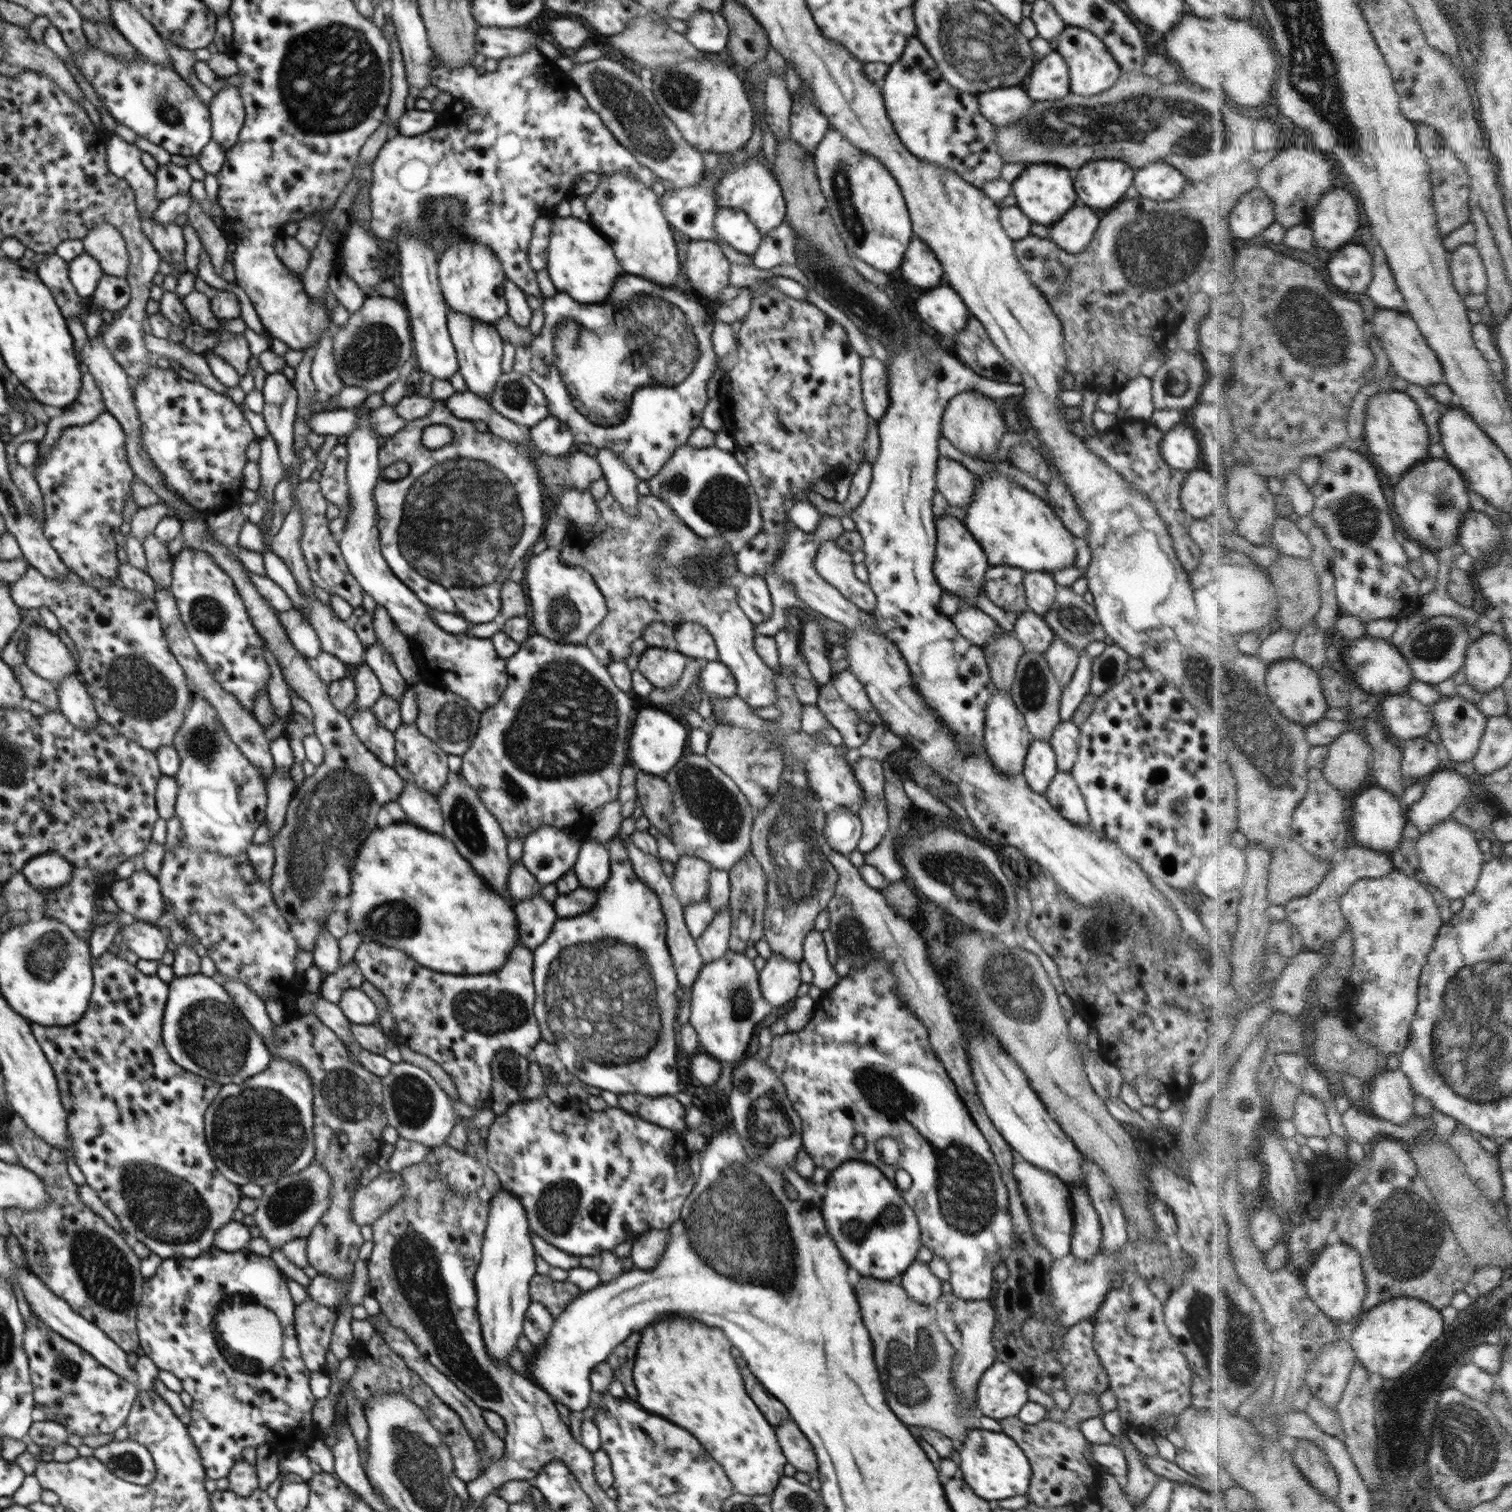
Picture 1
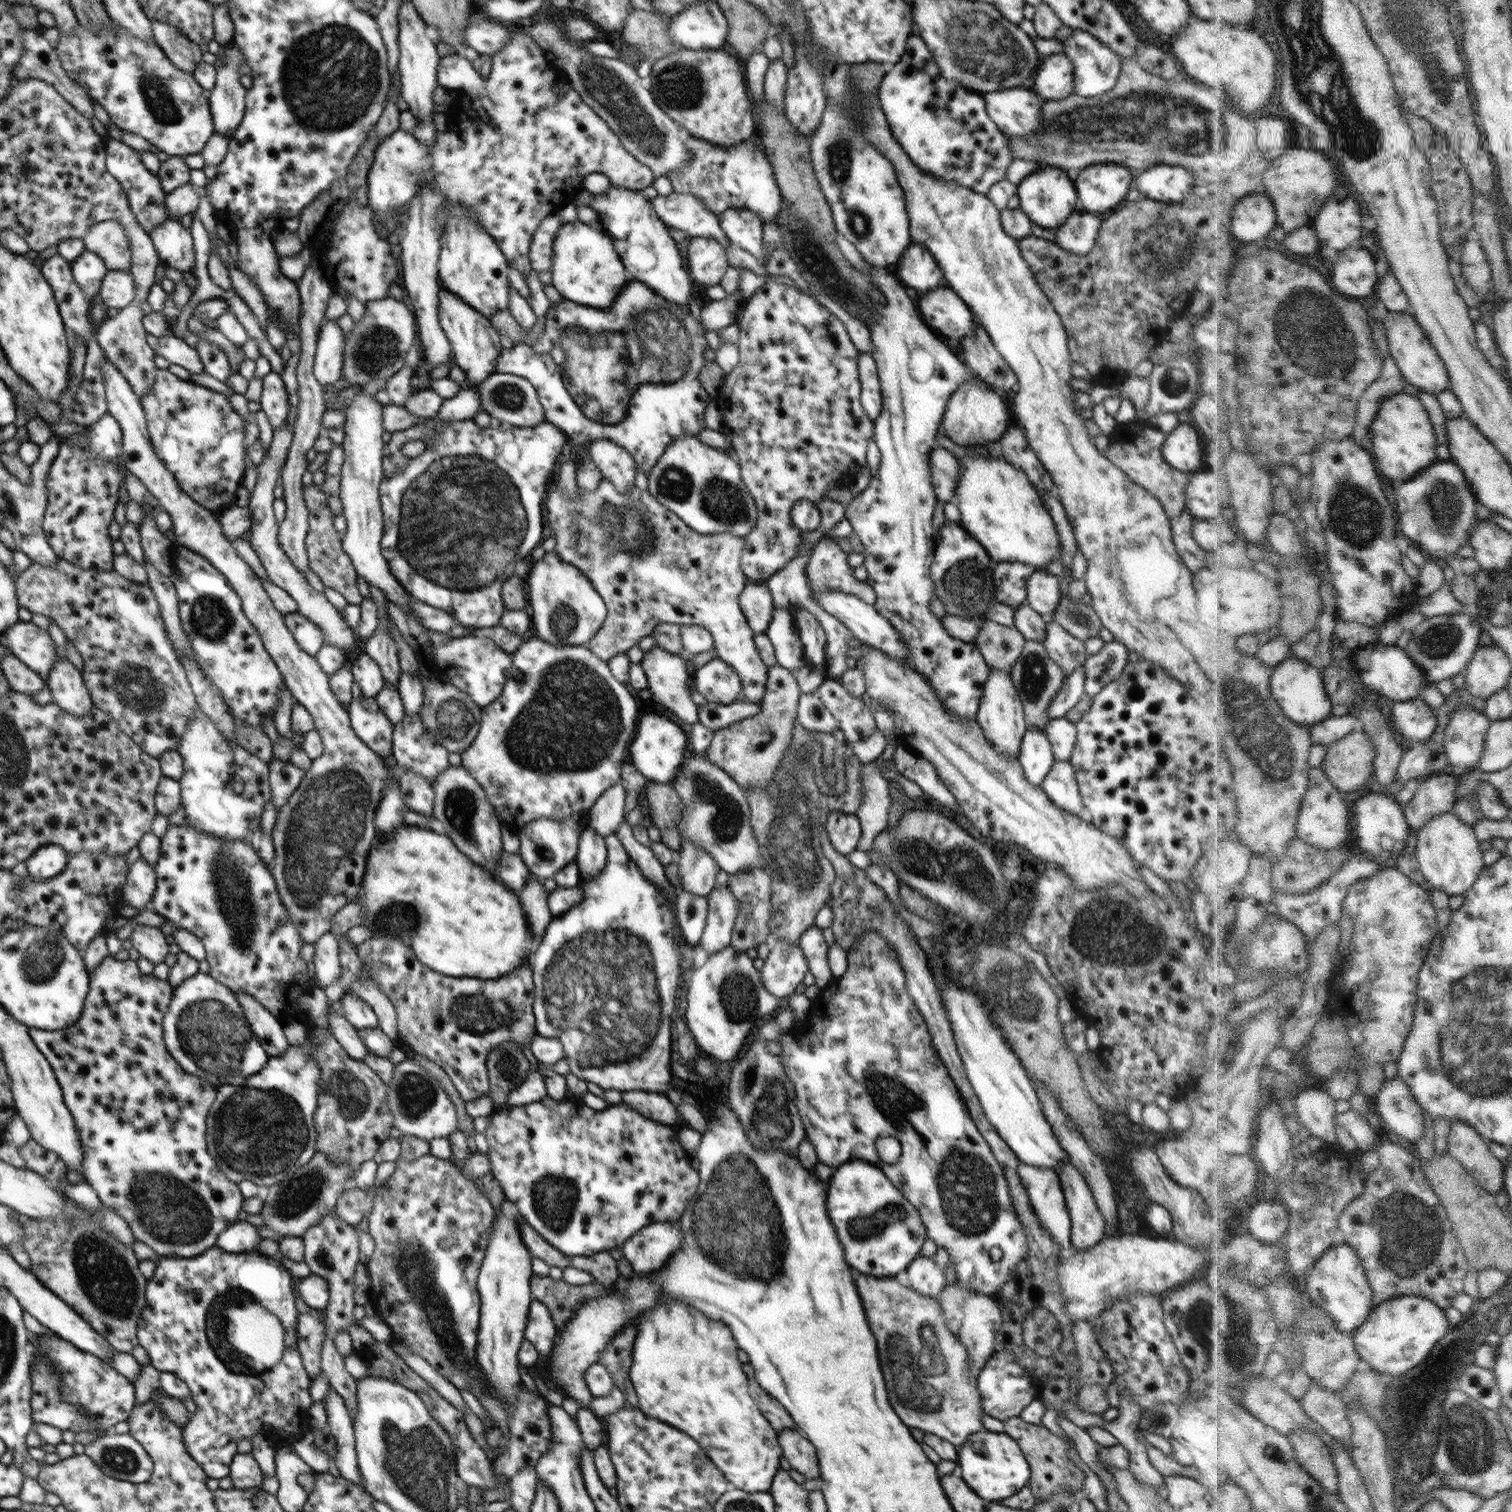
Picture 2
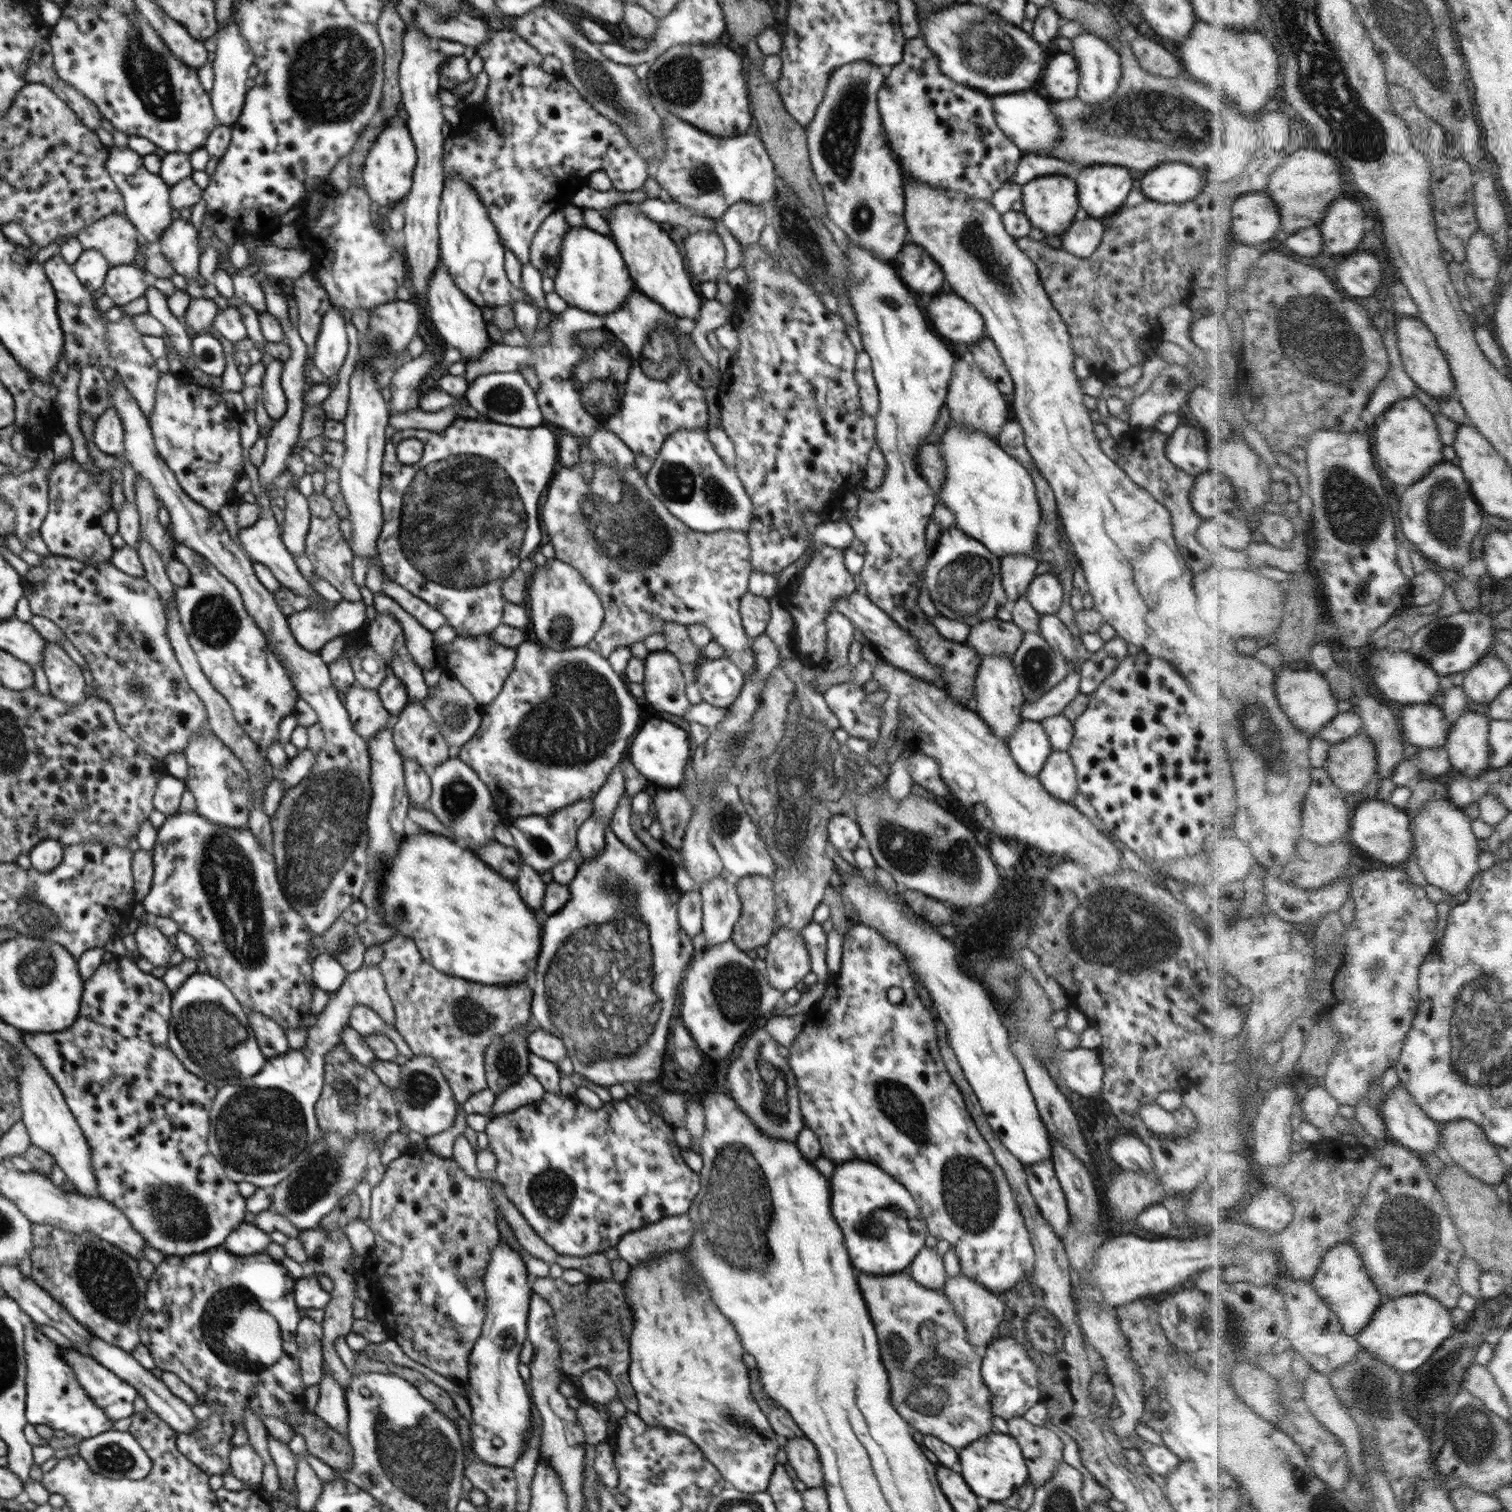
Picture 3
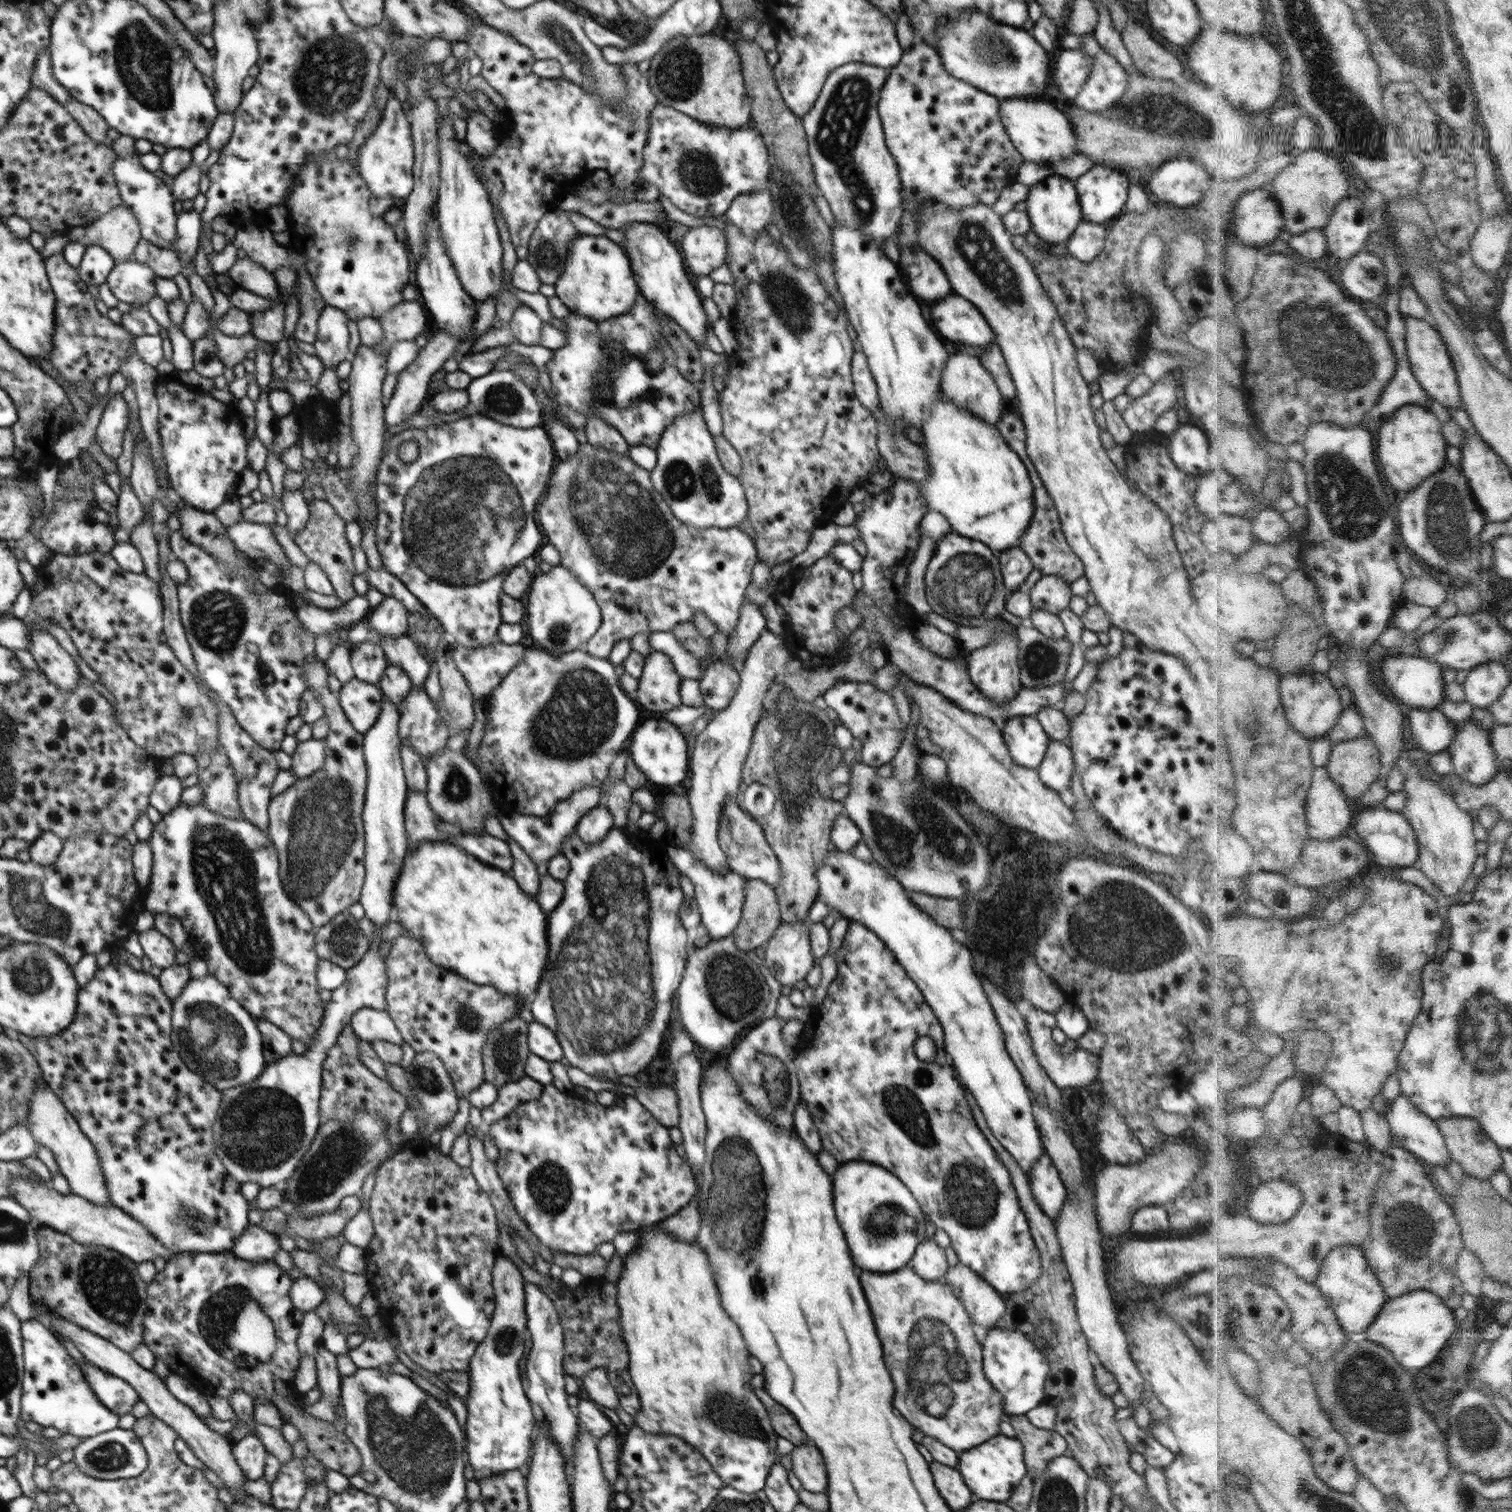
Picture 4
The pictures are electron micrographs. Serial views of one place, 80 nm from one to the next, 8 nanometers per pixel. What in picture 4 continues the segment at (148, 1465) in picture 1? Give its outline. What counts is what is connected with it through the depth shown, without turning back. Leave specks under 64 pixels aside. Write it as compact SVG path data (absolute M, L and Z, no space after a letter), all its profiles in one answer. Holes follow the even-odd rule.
M118 1427L108 1432L101 1432L93 1437L86 1437L73 1451L73 1461L76 1462L78 1468L84 1474L102 1480L118 1480L140 1476L149 1463L147 1452L133 1429L125 1430Z

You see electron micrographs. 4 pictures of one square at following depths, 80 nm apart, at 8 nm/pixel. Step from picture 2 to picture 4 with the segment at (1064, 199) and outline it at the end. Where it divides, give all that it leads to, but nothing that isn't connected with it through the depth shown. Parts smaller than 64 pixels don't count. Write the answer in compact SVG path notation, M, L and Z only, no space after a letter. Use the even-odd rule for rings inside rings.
M1060 175L1047 176L1043 181L1029 187L1029 193L1025 201L1031 228L1046 242L1052 244L1066 242L1082 220L1080 219L1082 209L1075 183L1073 180Z

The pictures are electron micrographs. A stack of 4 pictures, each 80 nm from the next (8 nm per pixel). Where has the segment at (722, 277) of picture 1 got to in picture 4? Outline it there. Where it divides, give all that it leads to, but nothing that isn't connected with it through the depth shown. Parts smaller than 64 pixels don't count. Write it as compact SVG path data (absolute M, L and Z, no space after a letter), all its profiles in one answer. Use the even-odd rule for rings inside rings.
M708 224L690 228L682 238L682 254L686 258L686 266L697 277L712 274L713 270L726 263L727 238L717 226Z

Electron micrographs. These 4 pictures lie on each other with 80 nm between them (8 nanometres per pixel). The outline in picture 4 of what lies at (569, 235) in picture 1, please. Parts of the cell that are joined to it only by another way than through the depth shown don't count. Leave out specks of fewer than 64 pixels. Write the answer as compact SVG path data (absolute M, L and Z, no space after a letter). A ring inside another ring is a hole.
M578 233L570 242L564 265L554 285L556 297L574 314L604 322L628 314L638 296L642 296L634 280L630 259L625 250L606 236Z

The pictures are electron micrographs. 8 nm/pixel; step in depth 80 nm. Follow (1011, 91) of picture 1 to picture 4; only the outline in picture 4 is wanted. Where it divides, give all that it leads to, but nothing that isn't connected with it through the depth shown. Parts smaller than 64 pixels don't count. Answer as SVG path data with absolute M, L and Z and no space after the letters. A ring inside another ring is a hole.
M1012 98L999 101L999 115L1012 144L1026 162L1051 165L1073 159L1079 154L1076 150L1076 137L1068 118L1045 100Z

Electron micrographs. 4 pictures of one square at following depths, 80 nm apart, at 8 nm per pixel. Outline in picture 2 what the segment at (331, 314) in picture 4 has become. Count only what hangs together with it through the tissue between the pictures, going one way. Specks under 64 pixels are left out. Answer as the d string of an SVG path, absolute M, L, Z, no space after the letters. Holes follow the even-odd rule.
M325 321L317 339L313 375L324 387L342 378L344 366L344 332L336 321Z

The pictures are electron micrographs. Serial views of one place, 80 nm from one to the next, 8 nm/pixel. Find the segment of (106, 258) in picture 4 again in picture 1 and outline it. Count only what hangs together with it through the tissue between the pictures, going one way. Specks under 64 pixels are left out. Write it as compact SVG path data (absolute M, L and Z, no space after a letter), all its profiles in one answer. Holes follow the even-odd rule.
M82 253L68 263L69 277L76 293L82 298L90 298L104 276L100 263L88 253Z

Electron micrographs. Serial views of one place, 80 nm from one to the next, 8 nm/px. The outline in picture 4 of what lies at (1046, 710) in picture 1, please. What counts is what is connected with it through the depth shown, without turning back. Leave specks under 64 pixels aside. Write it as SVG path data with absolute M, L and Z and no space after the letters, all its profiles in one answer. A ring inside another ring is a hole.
M1020 626L1019 680L1025 688L1042 688L1062 683L1068 672L1072 645L1068 638L1048 638L1033 626Z

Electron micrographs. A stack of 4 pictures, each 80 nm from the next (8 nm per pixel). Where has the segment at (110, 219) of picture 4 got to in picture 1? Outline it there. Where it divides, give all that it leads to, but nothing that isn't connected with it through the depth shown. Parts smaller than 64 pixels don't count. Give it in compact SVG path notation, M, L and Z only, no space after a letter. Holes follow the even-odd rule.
M100 224L91 228L81 238L84 253L100 263L104 275L125 278L129 267L127 244L120 231L111 224Z

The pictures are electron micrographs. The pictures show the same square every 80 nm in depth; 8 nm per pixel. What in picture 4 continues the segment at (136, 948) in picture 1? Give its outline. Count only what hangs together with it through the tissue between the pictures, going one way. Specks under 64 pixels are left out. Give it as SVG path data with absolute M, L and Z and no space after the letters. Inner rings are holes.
M155 928L139 933L139 943L144 955L146 955L154 966L162 969L176 964L176 947L174 941L162 935Z

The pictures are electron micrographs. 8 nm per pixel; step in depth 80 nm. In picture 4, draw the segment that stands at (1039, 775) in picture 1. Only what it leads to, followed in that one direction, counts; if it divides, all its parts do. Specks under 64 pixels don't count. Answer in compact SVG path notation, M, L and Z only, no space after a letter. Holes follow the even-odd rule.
M1014 716L1006 719L1000 728L1014 763L1037 770L1050 741L1040 721L1034 716Z

